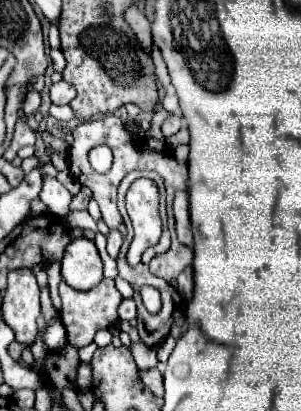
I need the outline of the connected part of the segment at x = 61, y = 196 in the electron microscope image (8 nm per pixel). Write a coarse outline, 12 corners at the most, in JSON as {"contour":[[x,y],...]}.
{"contour":[[44,177],[40,199],[56,215],[70,213],[72,193],[54,177]]}

